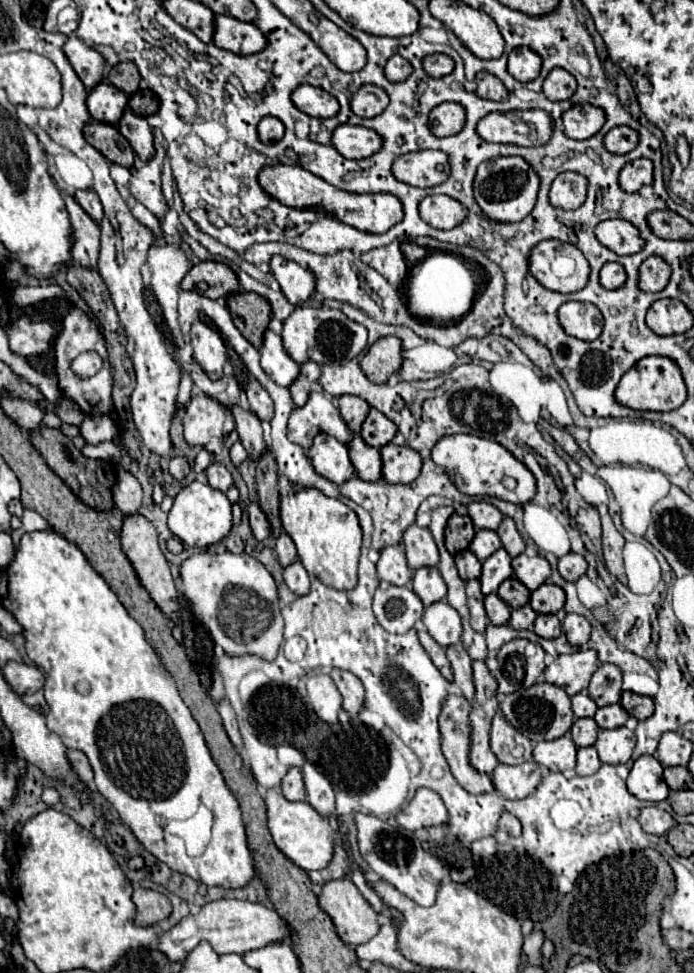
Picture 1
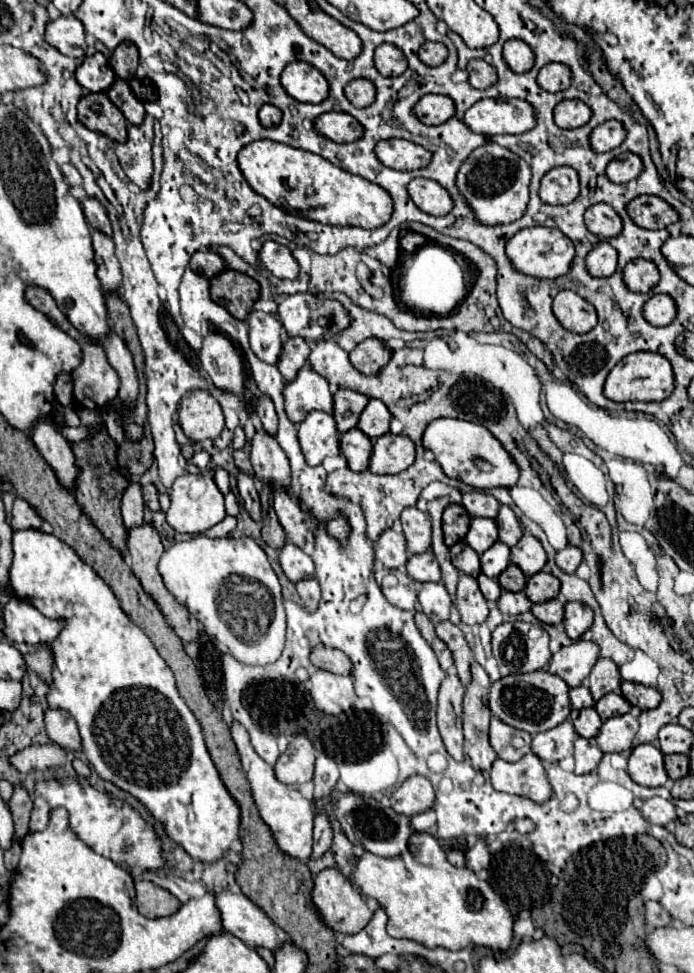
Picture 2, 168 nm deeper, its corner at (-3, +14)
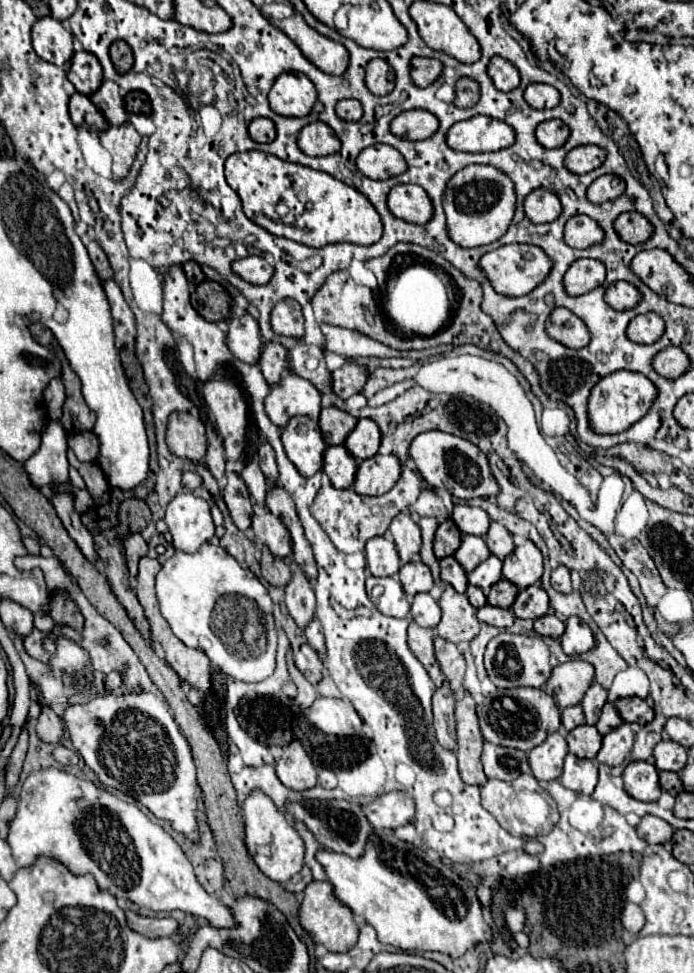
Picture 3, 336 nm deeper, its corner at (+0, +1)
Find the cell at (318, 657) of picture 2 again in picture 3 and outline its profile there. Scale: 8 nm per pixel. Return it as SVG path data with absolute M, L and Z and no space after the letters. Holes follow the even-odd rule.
M302 644L298 648L298 652L294 652L294 664L296 668L304 674L304 678L310 682L310 684L318 684L324 676L324 664L318 656L316 650L312 650L308 644Z

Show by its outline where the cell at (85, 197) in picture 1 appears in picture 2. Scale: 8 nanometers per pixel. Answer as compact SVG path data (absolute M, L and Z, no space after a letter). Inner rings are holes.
M87 197L87 199L83 201L83 213L85 213L87 223L89 223L93 229L105 233L107 237L113 235L113 233L111 233L111 223L109 223L107 211L103 209L103 205L101 205L97 199Z

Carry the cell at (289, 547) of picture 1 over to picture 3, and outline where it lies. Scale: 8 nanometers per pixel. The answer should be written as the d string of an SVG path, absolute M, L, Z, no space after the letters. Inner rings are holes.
M300 566L292 568L292 578L286 584L284 592L286 592L286 606L290 616L296 620L300 628L304 628L306 622L310 622L310 618L314 616L316 598L312 584Z

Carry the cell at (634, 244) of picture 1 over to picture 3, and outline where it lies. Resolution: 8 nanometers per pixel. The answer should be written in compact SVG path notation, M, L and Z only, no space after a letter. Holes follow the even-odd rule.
M574 216L566 222L564 238L568 246L574 248L590 248L594 244L604 242L604 230L588 216Z

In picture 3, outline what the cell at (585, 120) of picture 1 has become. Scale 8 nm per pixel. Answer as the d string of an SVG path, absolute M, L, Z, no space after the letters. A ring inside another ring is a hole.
M546 120L536 128L536 138L544 148L560 148L570 138L570 128L562 120Z

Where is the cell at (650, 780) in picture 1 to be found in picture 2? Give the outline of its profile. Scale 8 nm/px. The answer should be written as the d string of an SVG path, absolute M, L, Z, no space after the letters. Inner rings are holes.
M637 745L629 755L629 777L645 787L661 787L669 779L663 767L663 753L655 745Z

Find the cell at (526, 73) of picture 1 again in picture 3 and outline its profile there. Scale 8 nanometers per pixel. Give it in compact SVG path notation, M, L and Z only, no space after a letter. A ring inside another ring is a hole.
M494 56L490 60L488 74L490 74L494 86L498 90L502 90L502 92L510 92L510 90L520 86L520 72L518 72L518 68L512 62L508 62L506 58L502 58L502 56Z

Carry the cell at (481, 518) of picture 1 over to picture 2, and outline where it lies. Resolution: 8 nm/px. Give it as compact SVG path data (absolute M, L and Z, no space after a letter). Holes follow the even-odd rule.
M471 491L463 495L463 507L471 517L495 519L499 513L499 501L483 491Z

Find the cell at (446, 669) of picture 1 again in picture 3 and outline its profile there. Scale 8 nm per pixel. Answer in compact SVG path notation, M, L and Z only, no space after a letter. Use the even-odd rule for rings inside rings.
M410 622L410 628L408 628L408 646L414 652L414 656L426 666L426 670L428 670L430 678L434 680L434 684L442 686L444 674L442 674L440 664L438 664L438 660L434 656L432 640L434 640L434 632L430 628L422 628L416 622Z

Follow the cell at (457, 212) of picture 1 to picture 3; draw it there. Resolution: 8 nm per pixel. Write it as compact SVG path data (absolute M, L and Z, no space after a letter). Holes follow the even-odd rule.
M416 184L394 186L388 194L388 208L394 216L414 224L426 224L434 216L428 194Z

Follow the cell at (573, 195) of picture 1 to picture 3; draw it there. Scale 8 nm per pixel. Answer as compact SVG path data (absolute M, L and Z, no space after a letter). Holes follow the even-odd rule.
M538 188L526 196L524 212L534 224L544 224L544 222L552 222L560 216L562 204L560 204L560 198L556 196L556 192Z

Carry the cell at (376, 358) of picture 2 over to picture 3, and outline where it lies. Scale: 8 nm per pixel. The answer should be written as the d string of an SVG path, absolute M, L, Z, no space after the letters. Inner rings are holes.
M346 362L342 368L334 370L332 376L334 376L334 392L342 400L348 400L350 396L358 394L366 386L366 380L368 380L366 368L354 362Z

